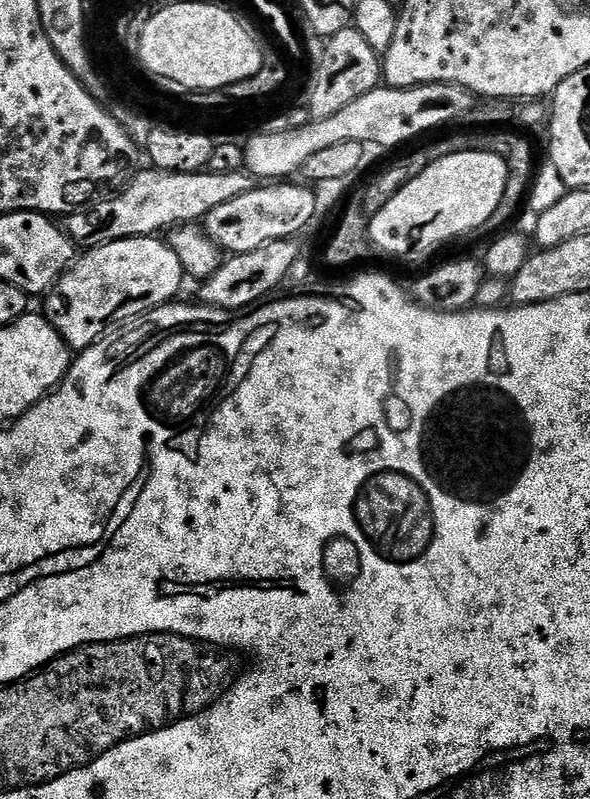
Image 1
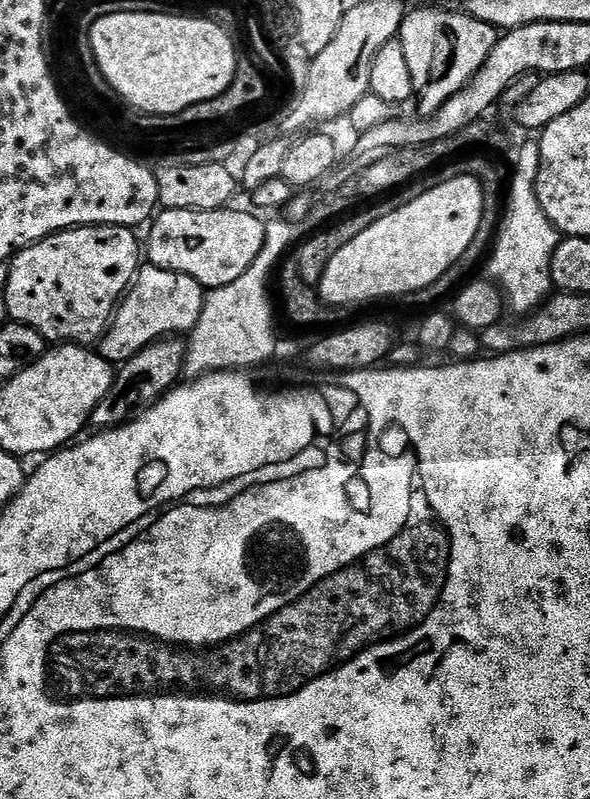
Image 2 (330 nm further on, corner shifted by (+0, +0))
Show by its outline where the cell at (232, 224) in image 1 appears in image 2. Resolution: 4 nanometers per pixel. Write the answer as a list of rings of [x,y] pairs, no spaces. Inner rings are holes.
[[[232,206],[205,212],[163,209],[147,229],[147,263],[162,270],[190,274],[206,290],[234,282],[250,269],[266,238],[265,221],[259,220],[255,211],[235,212],[234,209]]]

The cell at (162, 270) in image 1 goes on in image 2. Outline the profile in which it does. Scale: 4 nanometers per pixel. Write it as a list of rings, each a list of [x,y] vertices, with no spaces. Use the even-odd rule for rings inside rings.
[[[145,263],[117,304],[108,329],[98,341],[100,357],[119,366],[158,340],[191,333],[202,314],[205,295],[206,289],[190,278],[190,274],[162,270]]]

